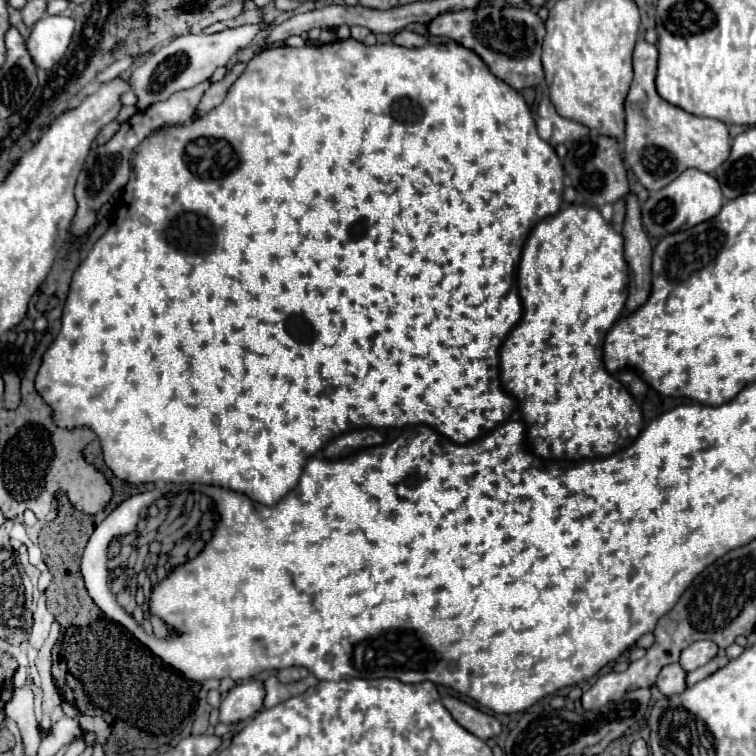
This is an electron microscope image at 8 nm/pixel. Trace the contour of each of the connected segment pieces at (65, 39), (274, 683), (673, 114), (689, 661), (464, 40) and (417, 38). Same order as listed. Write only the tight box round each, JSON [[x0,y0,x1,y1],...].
[[26,15,74,69],[264,675,314,707],[624,39,730,191],[680,641,718,671],[428,5,546,91],[392,31,426,47]]

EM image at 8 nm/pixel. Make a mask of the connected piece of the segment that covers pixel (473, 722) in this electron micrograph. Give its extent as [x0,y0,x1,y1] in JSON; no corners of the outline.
[442,697,502,741]

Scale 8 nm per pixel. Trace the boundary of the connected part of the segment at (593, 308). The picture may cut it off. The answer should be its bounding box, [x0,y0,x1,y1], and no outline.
[500,205,642,461]

